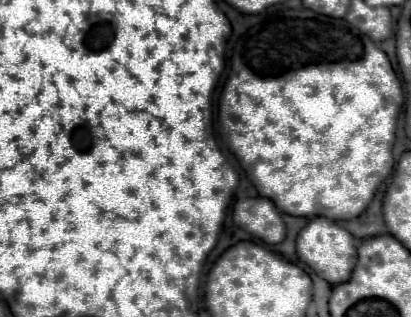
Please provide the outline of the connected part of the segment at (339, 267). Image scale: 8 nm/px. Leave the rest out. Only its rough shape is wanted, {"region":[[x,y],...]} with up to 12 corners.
{"region":[[314,217],[298,233],[296,253],[330,285],[346,283],[356,239]]}

